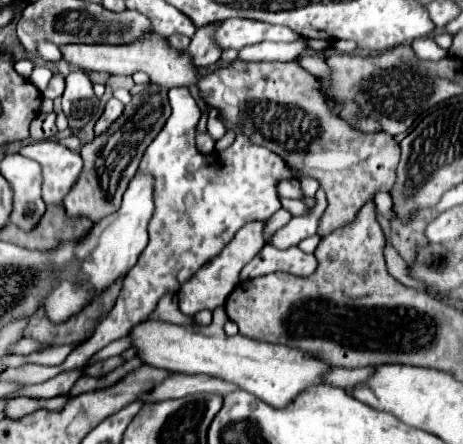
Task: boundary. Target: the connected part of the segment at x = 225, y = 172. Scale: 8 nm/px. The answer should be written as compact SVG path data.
M172 88L170 106L172 116L146 148L138 168L138 172L148 172L154 178L156 210L148 226L150 242L142 252L142 260L136 264L136 274L124 278L110 314L100 322L96 334L58 366L60 372L82 368L100 348L124 338L132 326L146 320L156 310L158 300L164 294L178 292L200 266L220 254L246 222L268 220L278 212L282 204L276 182L280 178L296 178L294 170L278 154L252 144L244 134L238 134L228 150L202 154L194 144L198 106L188 88Z

